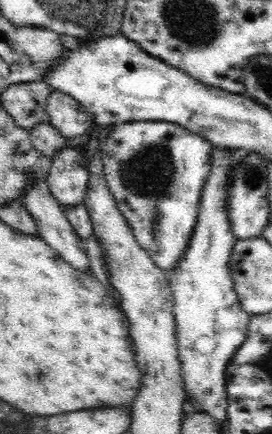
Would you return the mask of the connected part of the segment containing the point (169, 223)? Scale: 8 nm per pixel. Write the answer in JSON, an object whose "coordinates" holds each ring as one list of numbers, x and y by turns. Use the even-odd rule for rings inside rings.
{"coordinates":[[163,121,116,124,101,147,103,172,116,207,126,218,138,245,167,275,171,274,186,253,194,228,197,226,201,193,212,172,211,153,214,149,215,147,202,136,196,136,175,123]]}

